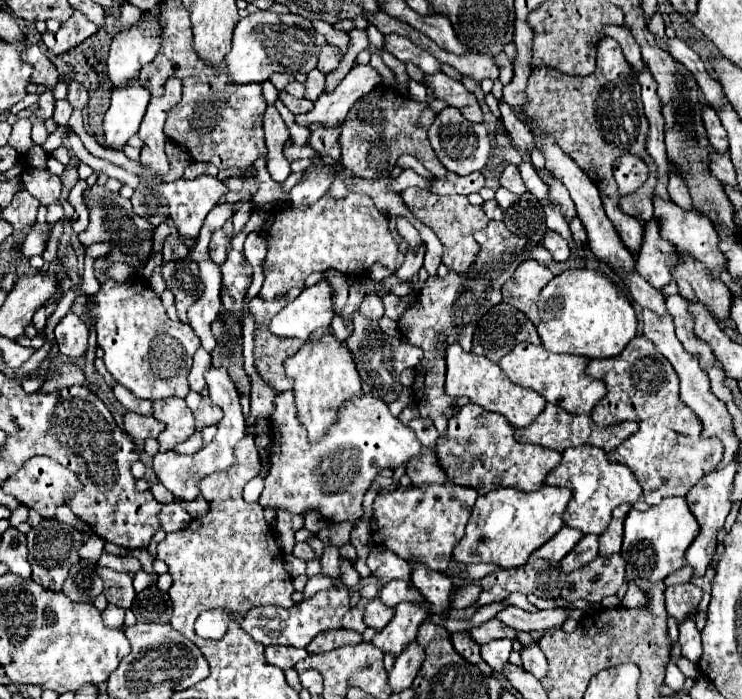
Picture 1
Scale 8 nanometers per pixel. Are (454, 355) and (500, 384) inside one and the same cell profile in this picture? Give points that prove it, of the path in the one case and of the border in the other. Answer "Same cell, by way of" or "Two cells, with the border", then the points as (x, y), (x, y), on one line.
Same cell, by way of (474, 376)

